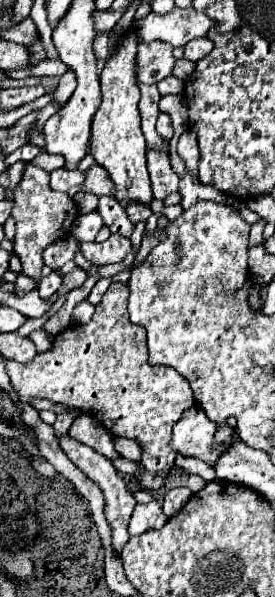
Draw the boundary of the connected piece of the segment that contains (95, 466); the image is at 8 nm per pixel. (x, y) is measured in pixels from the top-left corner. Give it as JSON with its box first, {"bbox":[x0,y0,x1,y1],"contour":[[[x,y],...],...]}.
{"bbox":[59,435,137,553],"contour":[[[69,435],[59,437],[59,445],[61,445],[61,449],[67,453],[67,457],[69,457],[89,479],[93,479],[93,481],[101,487],[101,491],[103,491],[103,495],[105,495],[105,503],[107,503],[107,505],[105,505],[105,517],[107,517],[107,521],[111,523],[111,529],[113,529],[113,549],[115,549],[115,553],[121,553],[123,545],[129,541],[127,525],[129,525],[129,517],[131,517],[133,507],[135,507],[137,501],[133,499],[131,491],[125,487],[123,479],[117,475],[117,469],[113,467],[113,463],[111,463],[109,459],[103,459],[103,455],[95,453],[95,451],[89,449],[89,447],[83,447],[83,443],[73,441]]]}

